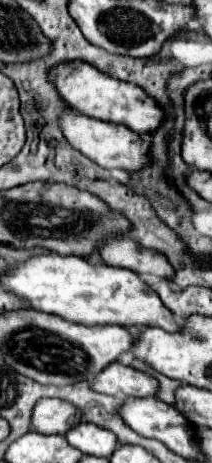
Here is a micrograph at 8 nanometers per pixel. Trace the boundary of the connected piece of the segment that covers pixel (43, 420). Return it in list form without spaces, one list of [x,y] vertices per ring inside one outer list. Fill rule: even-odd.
[[[41,399],[33,409],[33,429],[43,435],[65,435],[81,421],[81,411],[63,399]]]

